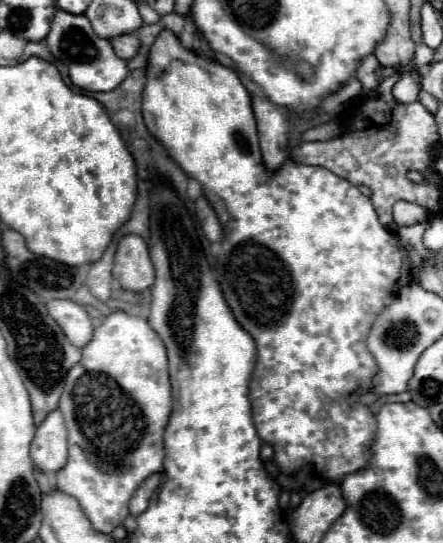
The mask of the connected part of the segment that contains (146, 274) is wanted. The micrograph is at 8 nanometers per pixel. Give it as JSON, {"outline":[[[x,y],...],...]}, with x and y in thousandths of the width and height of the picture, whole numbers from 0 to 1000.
{"outline":[[[291,431],[269,446],[255,508],[273,530],[296,538],[323,538],[345,527],[350,497],[336,475],[332,446],[318,435]]]}

